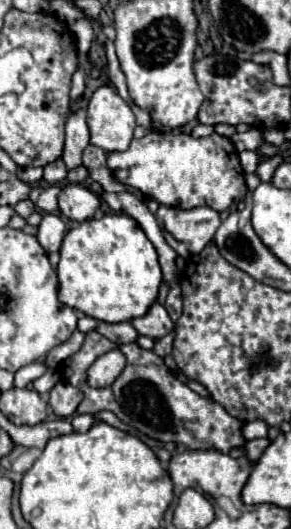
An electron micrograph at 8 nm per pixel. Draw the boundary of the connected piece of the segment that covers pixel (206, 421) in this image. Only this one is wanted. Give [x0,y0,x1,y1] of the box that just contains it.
[59,330,245,452]

